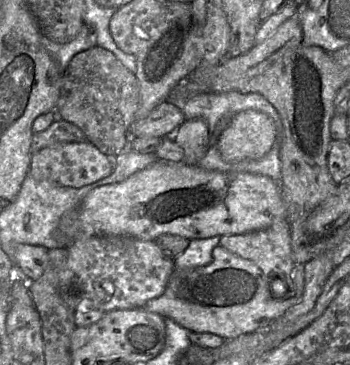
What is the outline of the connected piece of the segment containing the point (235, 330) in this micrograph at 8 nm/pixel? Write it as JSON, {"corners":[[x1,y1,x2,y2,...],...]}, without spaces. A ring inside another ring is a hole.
{"corners":[[220,245,213,249,212,256,208,265,186,270,175,269,163,294,147,301,143,309,163,318,171,318,188,331,210,332,230,340,264,328,282,317,302,298,305,287,303,264,295,264,291,272,294,287,289,289,282,278,276,277,271,283,254,262]]}

